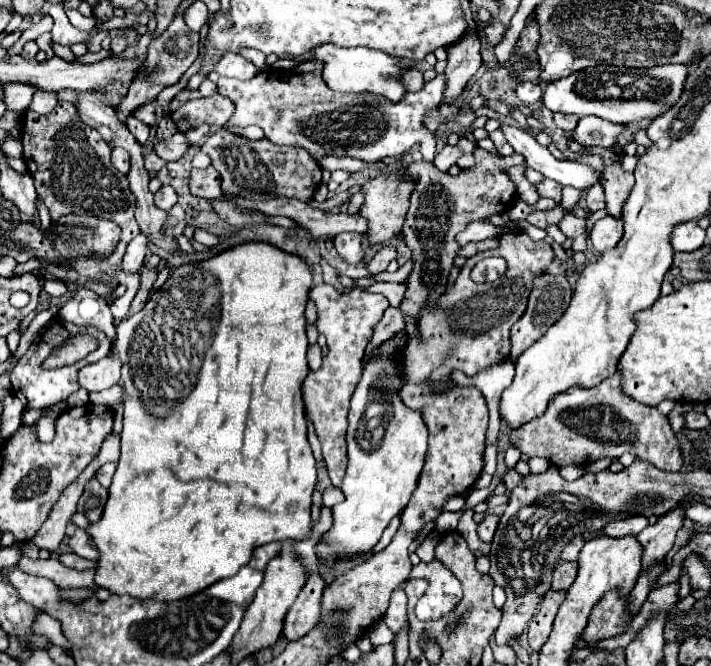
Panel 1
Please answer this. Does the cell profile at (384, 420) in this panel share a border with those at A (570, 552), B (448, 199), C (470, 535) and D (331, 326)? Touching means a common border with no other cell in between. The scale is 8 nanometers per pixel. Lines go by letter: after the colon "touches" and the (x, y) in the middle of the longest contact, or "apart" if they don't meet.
A: apart
B: touches (379, 345)
C: apart
D: touches (347, 426)

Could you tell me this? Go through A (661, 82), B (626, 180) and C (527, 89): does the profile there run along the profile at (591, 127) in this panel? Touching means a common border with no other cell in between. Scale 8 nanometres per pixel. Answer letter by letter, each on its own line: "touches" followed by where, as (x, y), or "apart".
A: touches (602, 118)
B: touches (598, 145)
C: apart

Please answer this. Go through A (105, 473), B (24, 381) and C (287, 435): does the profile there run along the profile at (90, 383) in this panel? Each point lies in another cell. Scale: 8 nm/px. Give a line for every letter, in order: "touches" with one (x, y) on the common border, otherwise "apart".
A: apart
B: touches (86, 365)
C: touches (121, 366)

